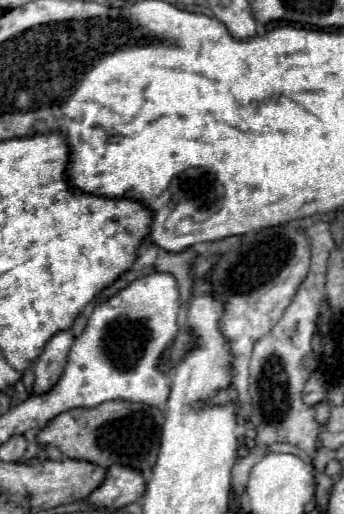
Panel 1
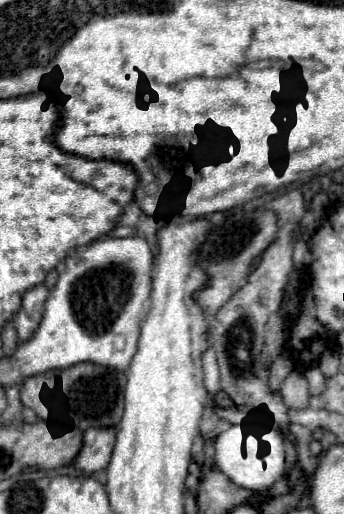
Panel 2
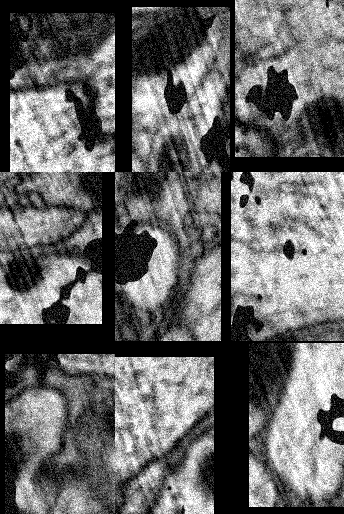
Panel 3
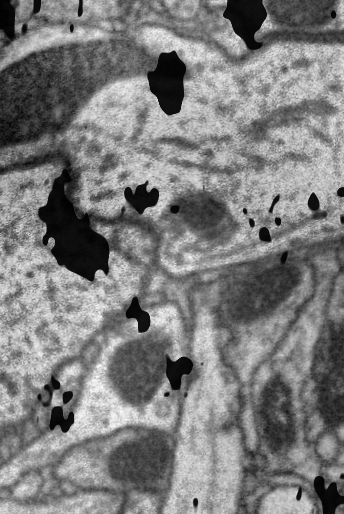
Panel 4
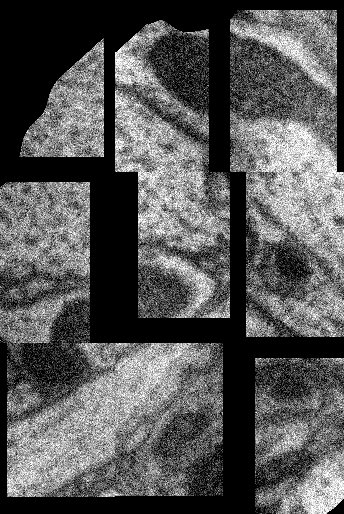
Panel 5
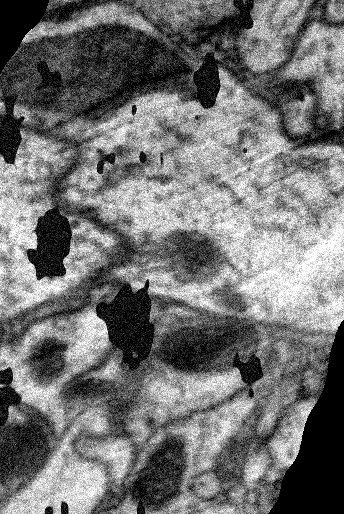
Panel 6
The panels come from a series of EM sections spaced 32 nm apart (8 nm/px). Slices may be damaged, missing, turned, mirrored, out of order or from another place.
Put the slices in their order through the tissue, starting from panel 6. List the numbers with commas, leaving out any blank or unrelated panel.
6, 3, 1, 4, 2, 5

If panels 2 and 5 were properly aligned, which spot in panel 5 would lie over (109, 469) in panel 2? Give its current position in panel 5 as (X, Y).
(13, 423)

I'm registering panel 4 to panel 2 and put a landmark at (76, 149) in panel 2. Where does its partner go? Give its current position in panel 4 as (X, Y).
(93, 210)

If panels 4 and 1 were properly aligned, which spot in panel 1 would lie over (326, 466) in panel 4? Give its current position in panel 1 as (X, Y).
(320, 434)

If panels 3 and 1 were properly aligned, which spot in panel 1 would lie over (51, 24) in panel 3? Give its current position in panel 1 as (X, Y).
(28, 77)

